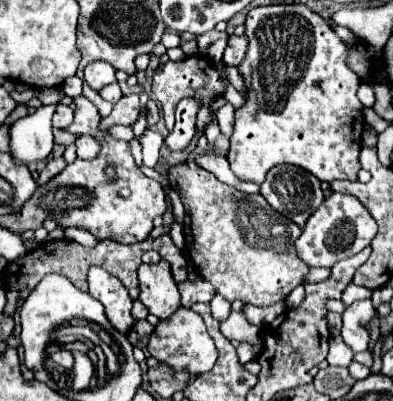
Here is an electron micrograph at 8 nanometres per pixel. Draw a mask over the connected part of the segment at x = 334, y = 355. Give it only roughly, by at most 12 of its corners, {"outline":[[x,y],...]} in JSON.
{"outline":[[332,334],[326,358],[330,366],[348,367],[355,353]]}

